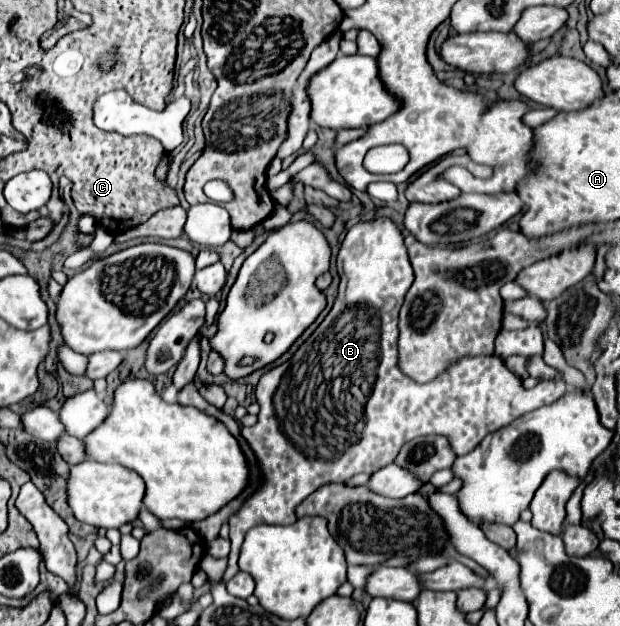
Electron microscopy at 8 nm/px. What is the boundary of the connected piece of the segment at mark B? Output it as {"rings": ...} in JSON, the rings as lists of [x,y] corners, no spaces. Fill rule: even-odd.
{"rings":[[[390,218],[358,222],[352,226],[340,244],[336,268],[340,274],[340,288],[330,314],[298,348],[290,362],[268,370],[256,386],[256,400],[260,404],[258,424],[242,430],[242,436],[256,456],[262,484],[244,500],[240,510],[230,516],[232,550],[222,582],[228,582],[240,570],[238,552],[250,528],[260,524],[294,524],[296,506],[320,486],[344,482],[360,472],[374,474],[394,462],[404,442],[418,436],[446,436],[456,456],[468,454],[486,434],[514,422],[522,414],[556,402],[566,393],[566,384],[561,379],[542,380],[526,390],[522,380],[514,376],[498,356],[458,358],[458,362],[450,364],[450,368],[438,374],[434,382],[426,384],[418,384],[404,376],[396,364],[398,312],[414,282],[414,270],[408,260],[404,238]]]}

